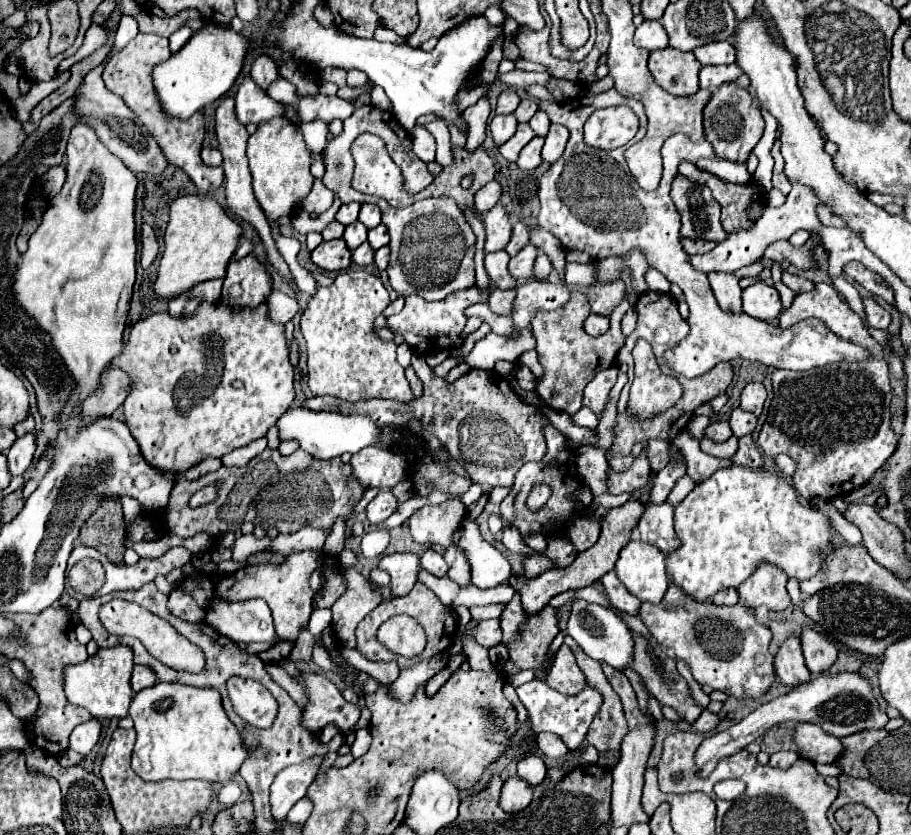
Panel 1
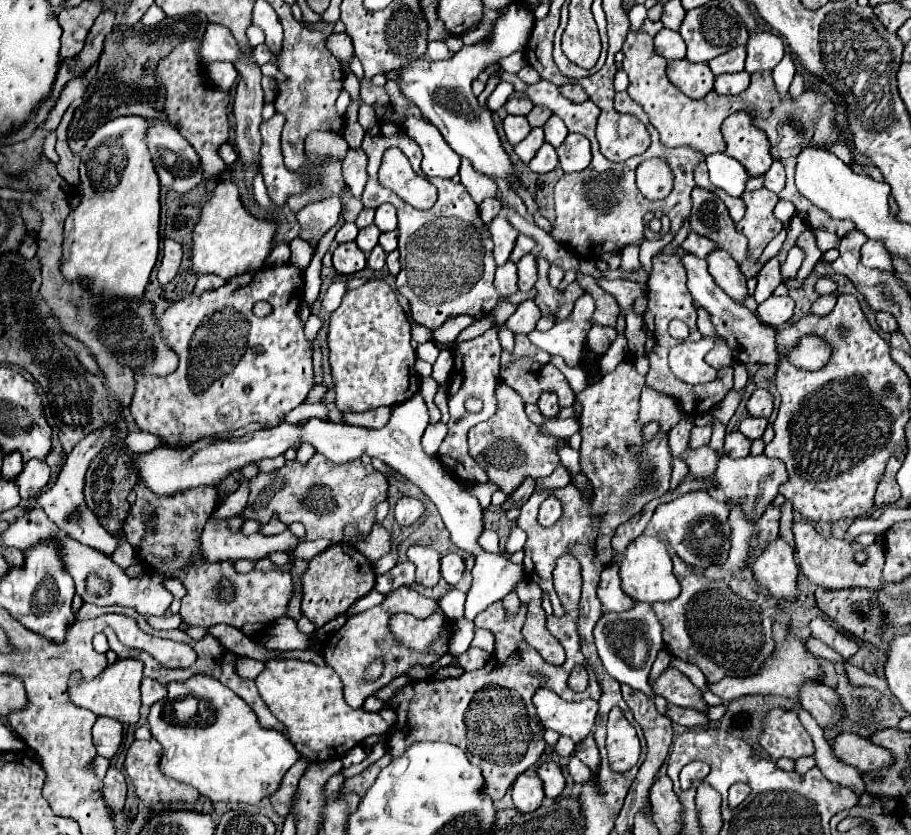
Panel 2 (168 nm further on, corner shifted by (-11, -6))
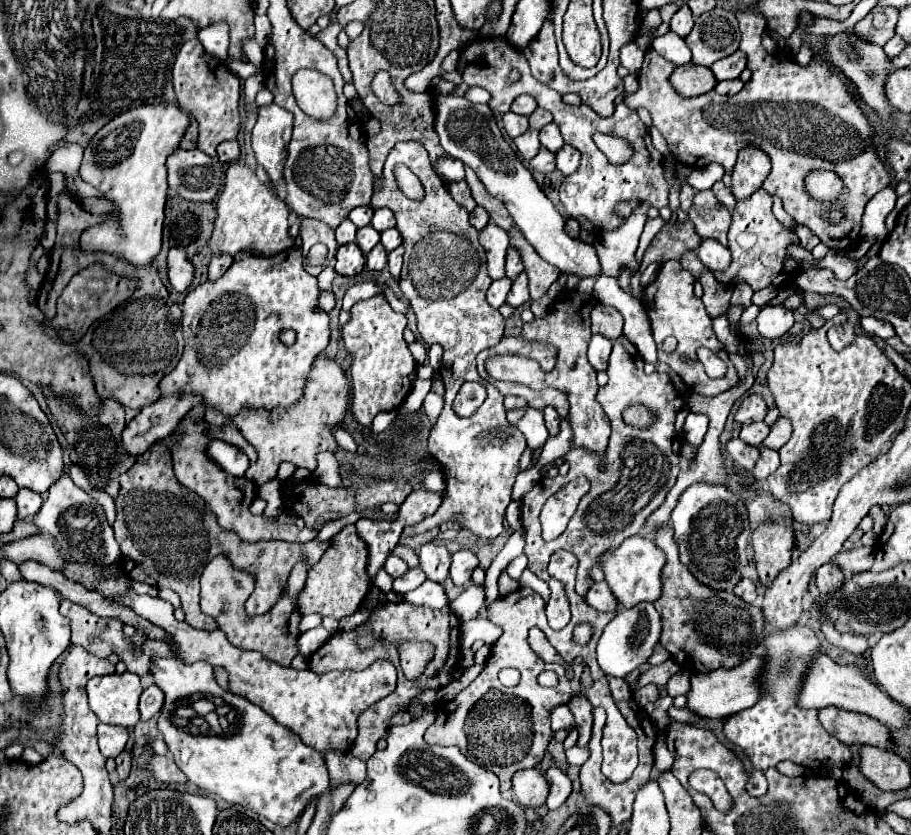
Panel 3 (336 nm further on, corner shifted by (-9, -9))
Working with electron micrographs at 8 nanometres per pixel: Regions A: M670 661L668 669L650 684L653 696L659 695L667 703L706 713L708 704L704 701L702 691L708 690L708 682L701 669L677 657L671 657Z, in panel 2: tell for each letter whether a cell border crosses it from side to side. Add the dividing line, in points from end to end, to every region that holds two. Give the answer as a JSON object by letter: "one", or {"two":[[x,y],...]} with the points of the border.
{"A":{"two":[[669,666],[678,669],[702,690]]}}

